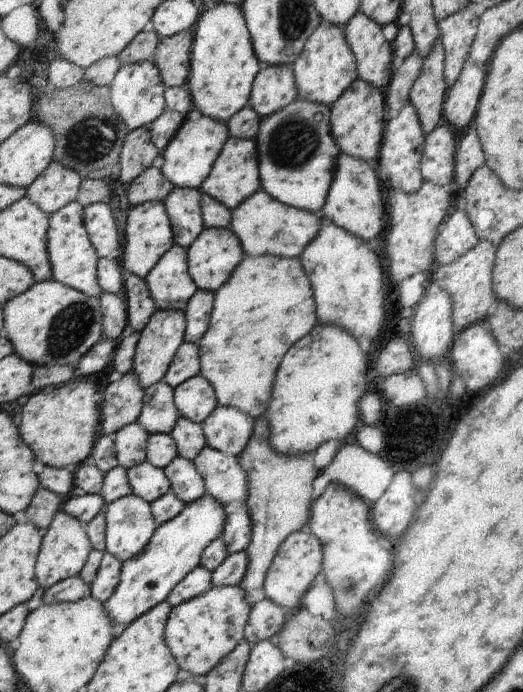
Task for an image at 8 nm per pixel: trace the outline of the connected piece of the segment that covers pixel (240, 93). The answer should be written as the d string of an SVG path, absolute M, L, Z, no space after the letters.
M218 3L199 17L191 59L191 80L186 85L194 100L195 115L209 115L226 124L236 112L250 104L256 76L268 65L255 52L242 9L240 5Z

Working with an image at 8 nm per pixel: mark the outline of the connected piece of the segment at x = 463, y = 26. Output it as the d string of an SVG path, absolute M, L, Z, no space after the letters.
M471 8L463 9L444 21L438 21L440 38L447 49L446 85L453 88L466 66L467 59L478 36L481 18L471 12Z

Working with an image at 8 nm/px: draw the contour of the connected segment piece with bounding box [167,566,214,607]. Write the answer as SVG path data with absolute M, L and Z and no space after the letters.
M197 567L174 588L167 602L172 607L176 607L209 592L214 587L213 578L214 573L209 569Z

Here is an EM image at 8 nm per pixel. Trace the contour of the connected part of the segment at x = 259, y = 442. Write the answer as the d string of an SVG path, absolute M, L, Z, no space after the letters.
M265 417L256 419L254 434L237 457L242 467L250 474L250 496L246 500L246 510L253 517L253 536L250 546L245 550L250 558L249 568L239 585L246 592L246 596L253 594L257 588L264 588L270 566L282 544L308 524L313 500L313 480L319 474L313 464L313 451L294 455L279 454L275 452L270 438L269 421Z

